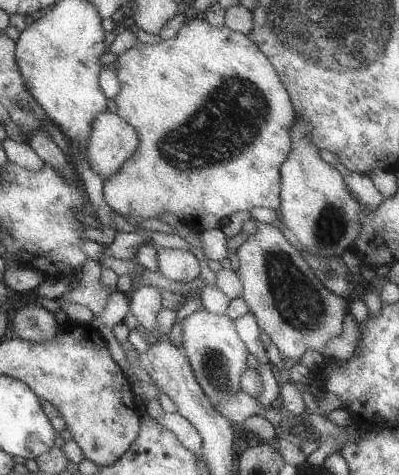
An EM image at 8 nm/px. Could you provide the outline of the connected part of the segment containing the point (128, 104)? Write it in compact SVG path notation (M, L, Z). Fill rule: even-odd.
M187 16L183 22L184 26L178 30L178 34L169 40L162 39L158 44L138 43L130 50L123 52L115 63L118 82L120 82L120 92L115 96L117 114L122 120L128 121L140 133L140 146L137 151L126 160L124 166L116 175L104 180L104 195L107 204L114 212L127 218L132 216L138 222L148 218L160 219L164 213L172 213L178 216L178 210L188 214L188 222L193 230L203 231L208 229L220 229L220 224L224 218L242 212L242 210L252 210L258 206L265 206L278 212L281 207L281 166L292 150L292 138L290 132L294 128L296 112L294 112L293 99L280 73L272 61L258 48L257 44L249 36L226 26L215 28L210 25L206 18L200 16Z

